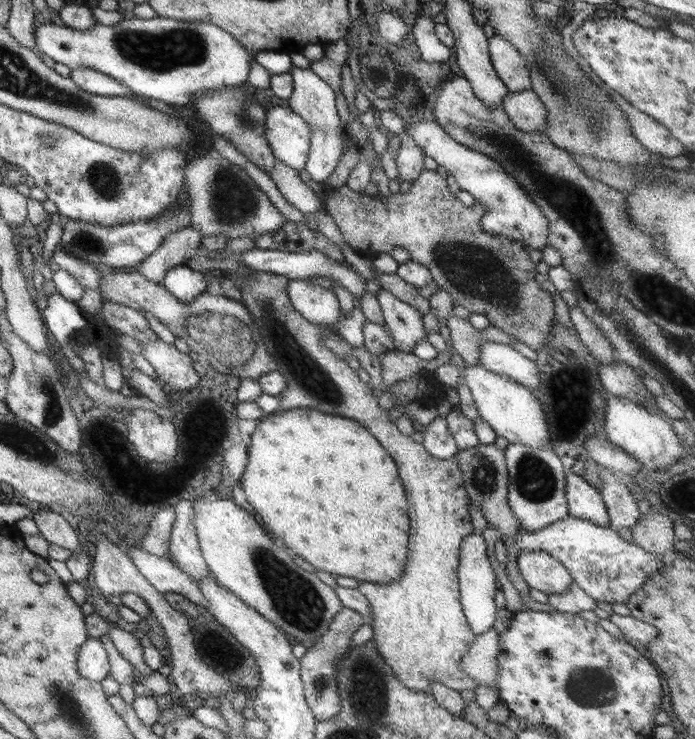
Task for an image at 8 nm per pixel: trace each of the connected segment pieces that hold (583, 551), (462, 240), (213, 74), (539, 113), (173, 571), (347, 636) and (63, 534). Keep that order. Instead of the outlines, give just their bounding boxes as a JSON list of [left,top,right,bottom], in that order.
[[502,516,666,604],[324,170,555,352],[34,16,254,106],[503,90,548,132],[129,548,208,608],[300,607,366,722],[32,508,80,552]]

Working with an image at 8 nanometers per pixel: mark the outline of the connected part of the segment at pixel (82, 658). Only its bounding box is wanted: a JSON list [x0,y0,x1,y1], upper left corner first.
[77,636,111,682]

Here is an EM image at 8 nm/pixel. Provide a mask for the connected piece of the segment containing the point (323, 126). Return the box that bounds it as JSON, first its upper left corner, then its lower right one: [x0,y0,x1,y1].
[288,66,344,183]

